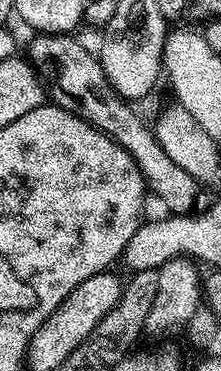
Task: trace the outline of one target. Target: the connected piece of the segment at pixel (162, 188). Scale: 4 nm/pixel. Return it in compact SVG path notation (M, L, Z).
M36 33L32 37L26 58L40 76L47 98L55 106L85 119L90 126L97 127L119 147L126 149L143 173L147 190L151 194L153 191L169 207L167 210L171 214L189 214L197 206L196 198L200 195L197 176L186 173L182 165L174 165L174 161L166 157L166 149L158 145L155 130L149 124L147 127L143 117L132 108L135 106L110 85L99 58L93 52L91 55L71 34Z

